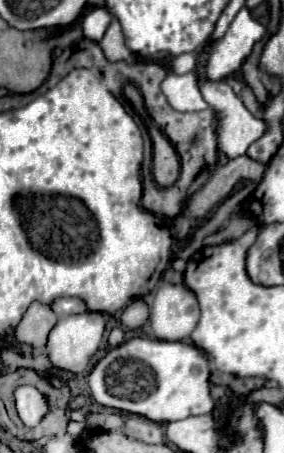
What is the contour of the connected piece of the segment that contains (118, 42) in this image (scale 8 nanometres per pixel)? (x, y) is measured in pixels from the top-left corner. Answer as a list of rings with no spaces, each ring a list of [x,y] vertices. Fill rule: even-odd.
[[[111,20],[103,40],[99,42],[99,46],[103,48],[105,52],[105,58],[109,62],[117,62],[117,60],[127,60],[129,56],[133,56],[133,52],[125,46],[125,40],[123,40],[123,34],[121,34],[121,28],[119,28],[119,20]]]

